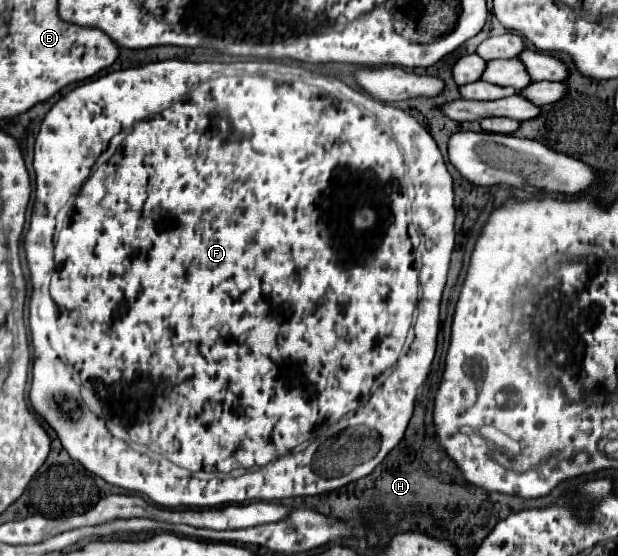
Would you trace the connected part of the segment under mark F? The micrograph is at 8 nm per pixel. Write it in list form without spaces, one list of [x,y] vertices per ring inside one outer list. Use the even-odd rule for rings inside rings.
[[[221,52],[211,58],[213,60],[203,62],[174,58],[149,62],[137,68],[117,70],[87,84],[81,84],[73,88],[67,96],[63,96],[47,112],[35,140],[33,166],[37,176],[37,190],[31,226],[25,234],[25,252],[31,266],[33,282],[33,296],[29,306],[29,328],[33,332],[35,346],[33,380],[29,392],[33,408],[41,412],[51,428],[59,434],[61,444],[69,452],[69,456],[79,460],[89,472],[101,476],[109,484],[133,490],[145,499],[149,498],[152,503],[167,508],[213,508],[247,500],[269,502],[295,496],[315,496],[327,490],[337,490],[371,474],[375,466],[381,464],[385,456],[401,442],[413,414],[417,390],[429,374],[439,332],[441,292],[447,280],[451,250],[455,246],[453,178],[443,162],[435,140],[413,116],[373,99],[361,89],[353,78],[353,72],[361,66],[347,62],[301,62],[293,58],[233,56]],[[92,168],[93,171],[96,168],[97,170],[89,178]],[[74,196],[69,222],[61,228],[57,244],[53,248],[55,216]],[[413,224],[417,228],[421,244],[411,230]],[[43,278],[75,278],[75,282],[43,282]],[[45,290],[49,290],[51,306],[55,306],[59,314],[35,314],[35,310],[39,310],[41,292],[45,294]],[[77,374],[83,386],[89,388],[105,404],[105,414],[101,414],[103,418],[93,414],[83,404],[81,386],[75,380]],[[363,390],[371,390],[371,396],[365,398]],[[69,404],[77,404],[77,414],[81,414],[81,418],[69,416]],[[105,418],[115,418],[117,424],[123,426],[123,430],[129,434],[129,440],[145,446],[145,450],[135,450],[131,444],[127,444],[127,440],[113,438],[105,424]],[[235,468],[245,468],[249,472],[235,478],[197,478],[197,472],[227,474]]]

